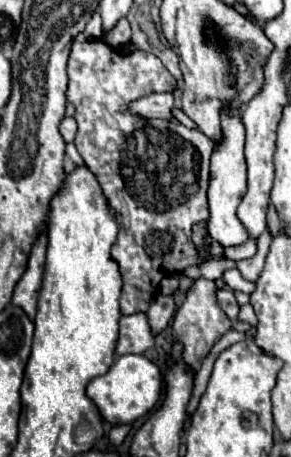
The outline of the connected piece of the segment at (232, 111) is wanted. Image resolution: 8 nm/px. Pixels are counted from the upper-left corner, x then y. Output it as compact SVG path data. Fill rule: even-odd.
M231 106L221 108L221 140L211 156L211 182L209 182L209 234L221 244L221 246L235 246L243 244L249 236L245 234L245 228L241 226L235 210L247 190L247 172L245 172L245 156L243 156L243 144L245 144L245 126L241 122L239 110Z

